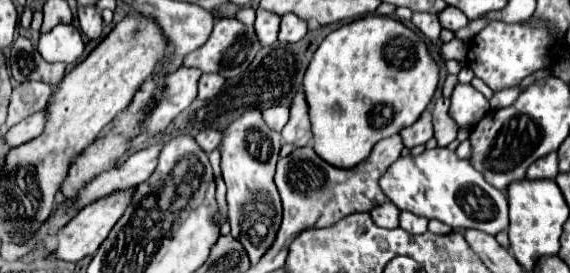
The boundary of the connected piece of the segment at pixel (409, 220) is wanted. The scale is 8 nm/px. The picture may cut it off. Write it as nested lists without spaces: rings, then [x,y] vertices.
[[[402,212],[400,214],[400,228],[410,232],[410,234],[424,234],[428,226],[428,220],[422,216],[416,216],[412,212]]]

